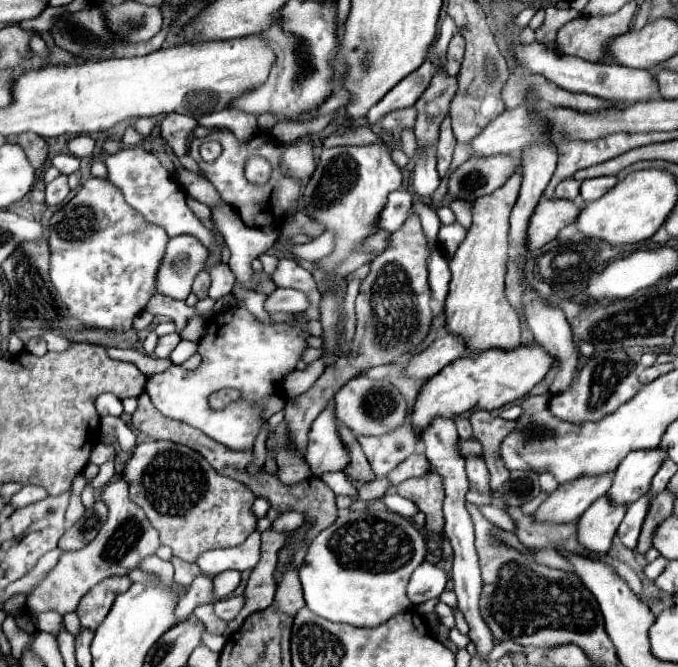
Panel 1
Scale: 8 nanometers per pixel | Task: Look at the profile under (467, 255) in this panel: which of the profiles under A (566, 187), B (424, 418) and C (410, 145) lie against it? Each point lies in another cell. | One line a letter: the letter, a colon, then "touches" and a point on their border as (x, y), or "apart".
A: apart
B: touches (495, 347)
C: apart

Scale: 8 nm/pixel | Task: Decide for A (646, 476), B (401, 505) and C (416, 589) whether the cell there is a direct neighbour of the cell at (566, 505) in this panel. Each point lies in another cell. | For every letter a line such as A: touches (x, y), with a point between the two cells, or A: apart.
A: touches (611, 483)
B: apart
C: apart

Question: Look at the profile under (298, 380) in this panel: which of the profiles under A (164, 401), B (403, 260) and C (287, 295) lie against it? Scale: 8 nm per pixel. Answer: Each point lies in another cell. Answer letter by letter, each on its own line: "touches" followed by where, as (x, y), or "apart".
A: touches (284, 380)
B: touches (308, 388)
C: apart

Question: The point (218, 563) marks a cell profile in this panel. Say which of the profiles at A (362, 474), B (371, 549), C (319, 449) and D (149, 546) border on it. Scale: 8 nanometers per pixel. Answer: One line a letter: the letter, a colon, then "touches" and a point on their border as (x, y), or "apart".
A: apart
B: apart
C: apart
D: apart

